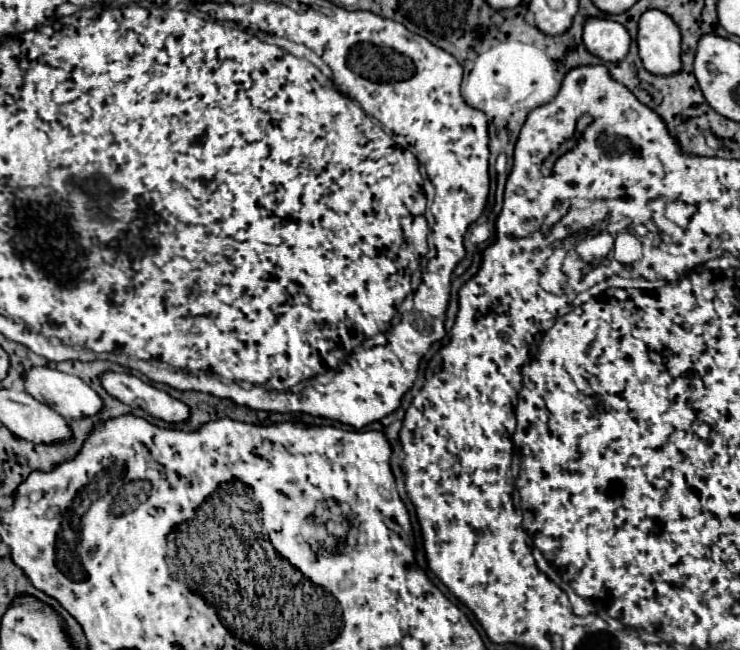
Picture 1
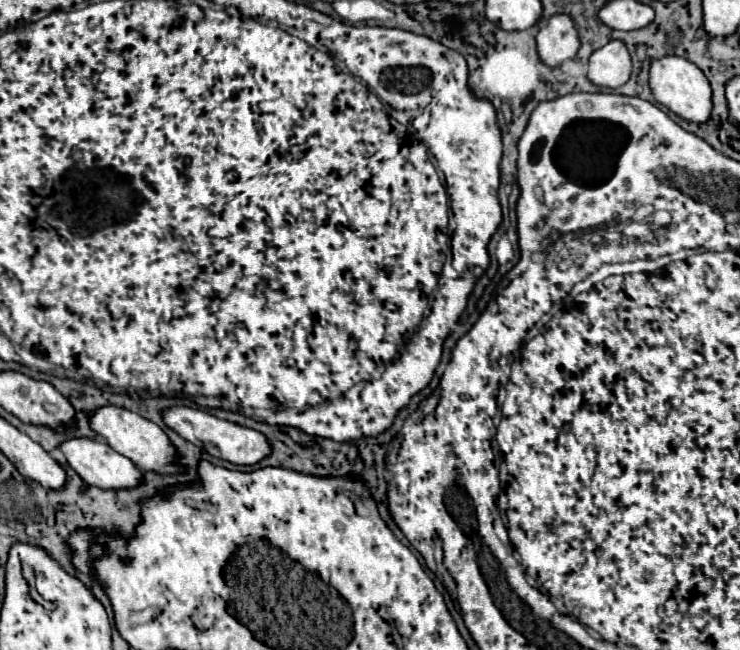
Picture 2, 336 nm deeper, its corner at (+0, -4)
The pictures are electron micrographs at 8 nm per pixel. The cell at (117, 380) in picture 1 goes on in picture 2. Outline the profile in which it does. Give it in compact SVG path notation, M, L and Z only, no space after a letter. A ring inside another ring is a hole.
M175 405L175 407L169 407L163 411L163 421L167 427L177 431L183 439L191 441L197 447L203 447L213 457L225 459L225 461L235 463L235 465L255 465L257 461L261 461L265 455L271 453L267 439L259 431L217 419L205 411L199 411L199 409Z

